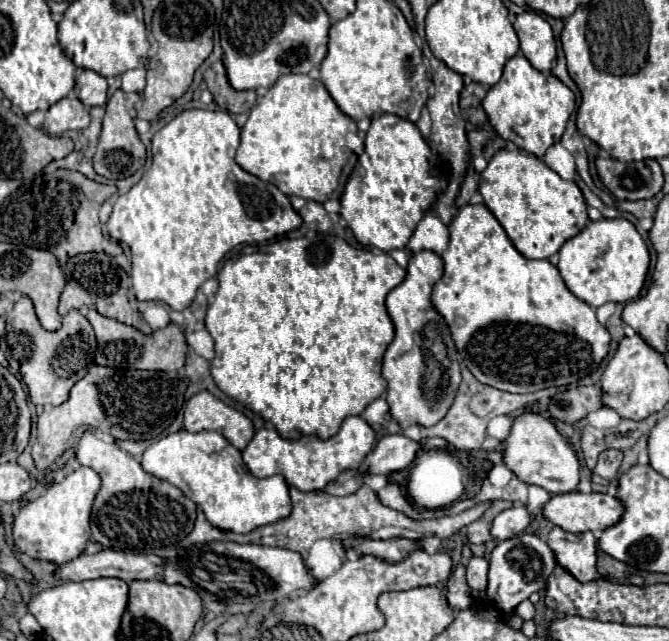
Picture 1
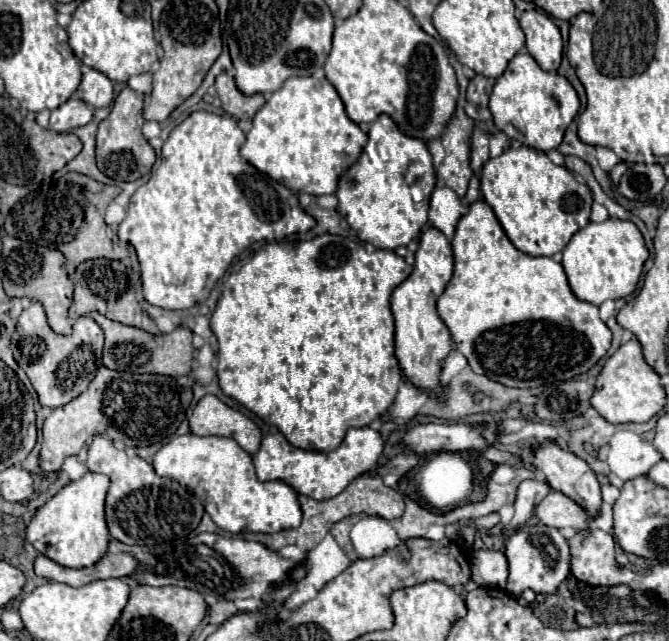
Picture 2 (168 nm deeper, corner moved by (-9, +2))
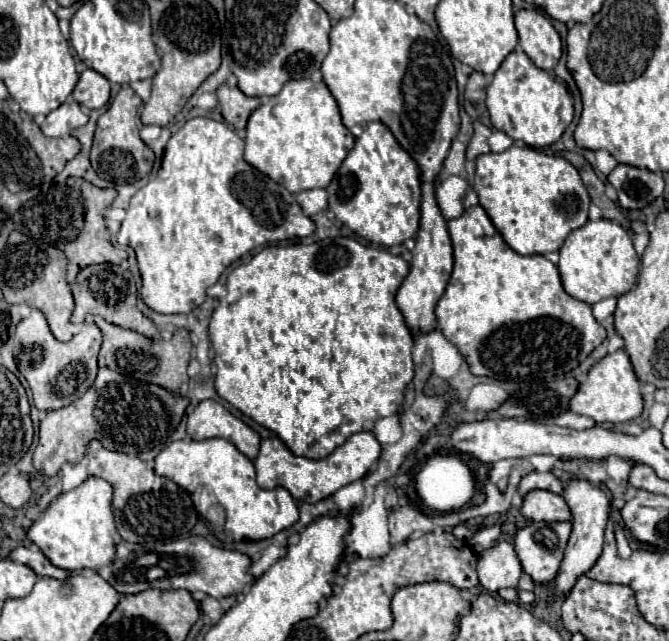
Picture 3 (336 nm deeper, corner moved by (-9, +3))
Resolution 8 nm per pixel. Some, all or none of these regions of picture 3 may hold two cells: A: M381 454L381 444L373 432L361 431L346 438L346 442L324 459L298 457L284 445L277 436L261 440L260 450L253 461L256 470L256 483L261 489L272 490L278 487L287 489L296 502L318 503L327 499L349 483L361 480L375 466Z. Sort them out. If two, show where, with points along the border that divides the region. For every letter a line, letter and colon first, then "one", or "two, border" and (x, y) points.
A: one

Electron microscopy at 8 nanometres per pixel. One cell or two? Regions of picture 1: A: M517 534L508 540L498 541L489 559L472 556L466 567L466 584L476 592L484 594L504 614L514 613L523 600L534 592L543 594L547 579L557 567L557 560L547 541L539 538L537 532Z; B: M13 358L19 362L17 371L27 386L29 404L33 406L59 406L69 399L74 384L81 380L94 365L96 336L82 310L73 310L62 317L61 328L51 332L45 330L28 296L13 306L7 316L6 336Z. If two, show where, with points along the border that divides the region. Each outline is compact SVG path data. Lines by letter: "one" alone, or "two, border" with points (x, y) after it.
A: two, border (488, 560), (487, 585), (484, 594)
B: one

